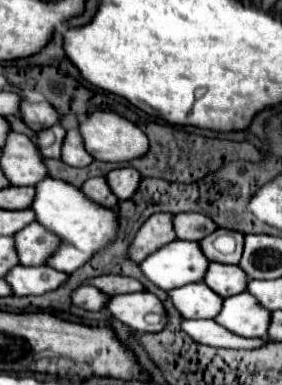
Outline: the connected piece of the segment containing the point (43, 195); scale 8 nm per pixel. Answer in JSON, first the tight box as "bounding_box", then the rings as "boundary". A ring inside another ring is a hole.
{"bounding_box":[31,177,119,275],"boundary":[[[51,177],[37,183],[35,189],[37,195],[31,209],[37,213],[37,221],[63,241],[61,247],[53,253],[53,257],[49,257],[49,265],[55,267],[57,271],[71,275],[73,271],[83,267],[93,255],[97,255],[117,239],[119,215],[109,207],[93,203],[93,199],[85,197],[81,189]]]}

